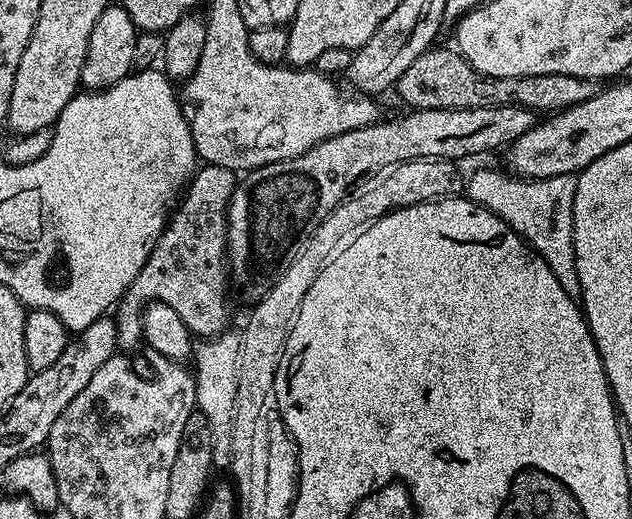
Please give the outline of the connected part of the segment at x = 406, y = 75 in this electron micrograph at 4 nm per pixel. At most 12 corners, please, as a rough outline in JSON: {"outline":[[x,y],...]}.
{"outline":[[457,49],[420,53],[396,92],[415,111],[580,105],[599,80],[488,77]]}

